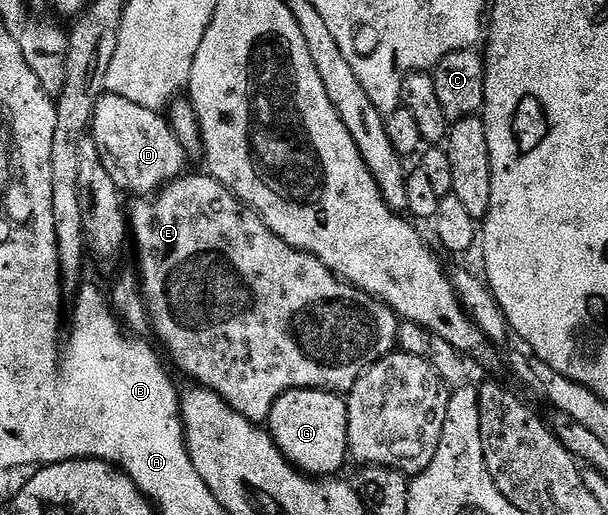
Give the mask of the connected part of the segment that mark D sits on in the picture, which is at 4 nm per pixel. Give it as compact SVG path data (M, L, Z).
M103 93L100 101L94 102L91 113L89 137L93 140L99 153L101 169L115 184L116 190L124 193L139 193L135 195L150 195L164 183L174 181L184 172L183 149L177 138L171 134L171 129L159 118L160 114L153 109L137 107L137 103L129 103L129 99L121 99L121 95Z

